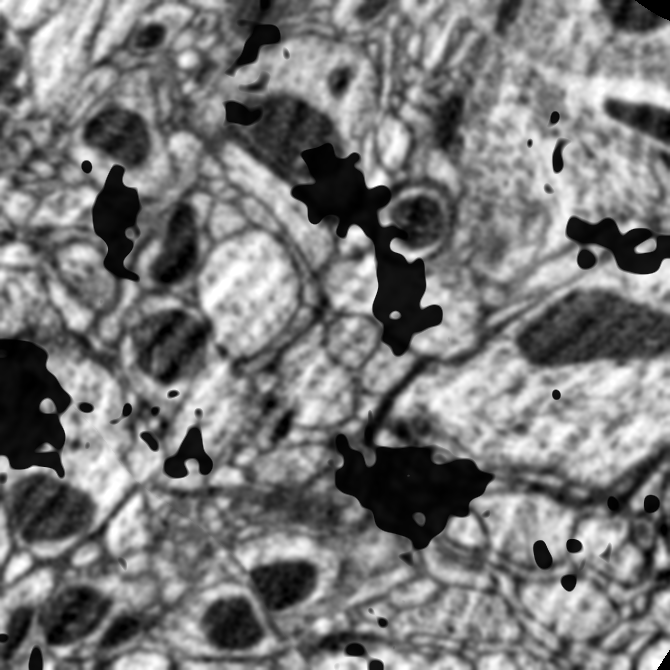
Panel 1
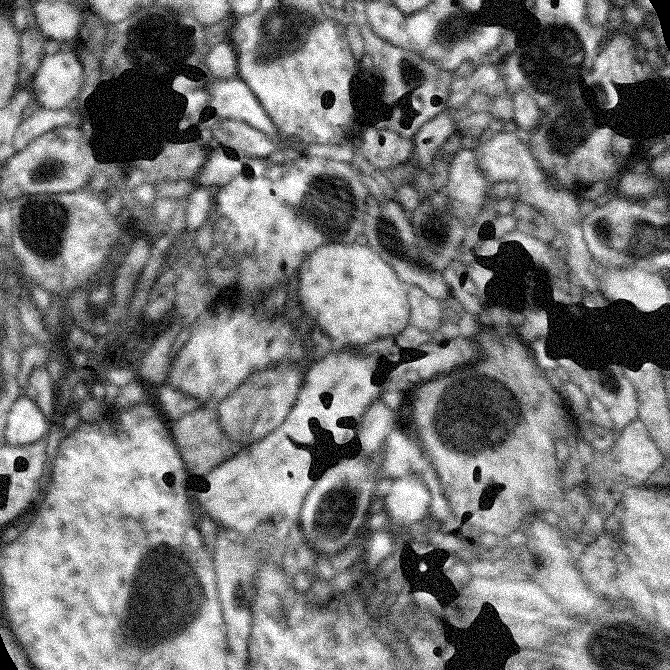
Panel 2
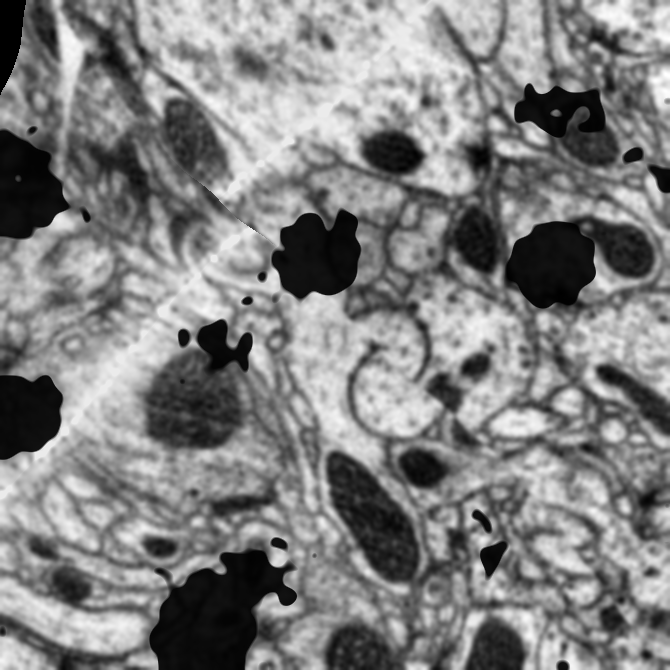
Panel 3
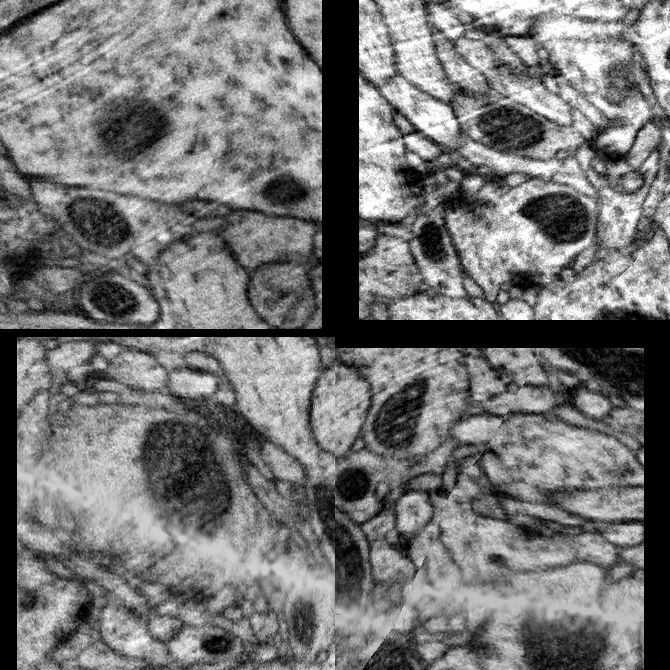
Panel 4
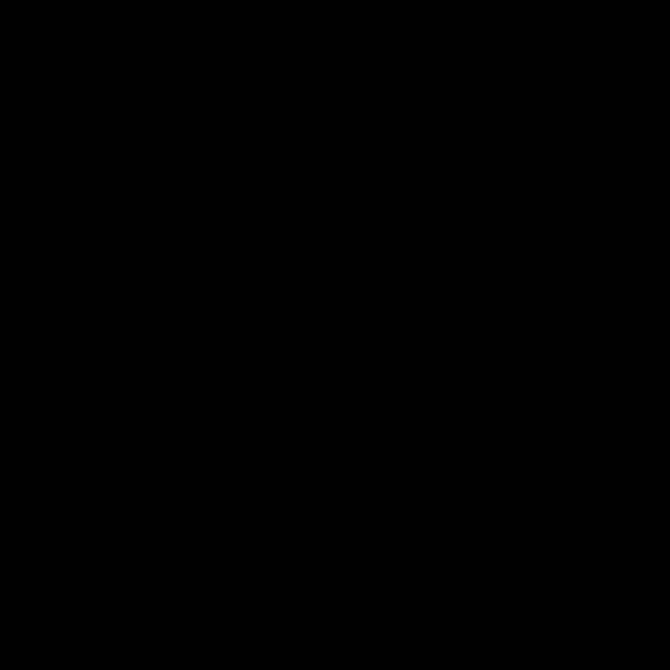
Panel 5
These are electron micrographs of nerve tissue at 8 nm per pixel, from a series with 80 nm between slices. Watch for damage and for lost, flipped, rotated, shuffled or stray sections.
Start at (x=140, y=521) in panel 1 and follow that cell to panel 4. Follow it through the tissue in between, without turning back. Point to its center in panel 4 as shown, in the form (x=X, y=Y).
(x=487, y=429)

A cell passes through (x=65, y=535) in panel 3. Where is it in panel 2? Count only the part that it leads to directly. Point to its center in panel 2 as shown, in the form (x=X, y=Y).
(x=637, y=453)

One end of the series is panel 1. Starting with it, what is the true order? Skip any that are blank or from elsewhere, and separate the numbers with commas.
1, 2, 4, 3

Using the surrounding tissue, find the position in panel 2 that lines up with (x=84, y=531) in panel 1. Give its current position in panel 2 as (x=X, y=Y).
(x=246, y=63)

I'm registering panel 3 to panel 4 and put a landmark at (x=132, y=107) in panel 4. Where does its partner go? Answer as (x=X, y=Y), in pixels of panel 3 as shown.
(x=256, y=44)

